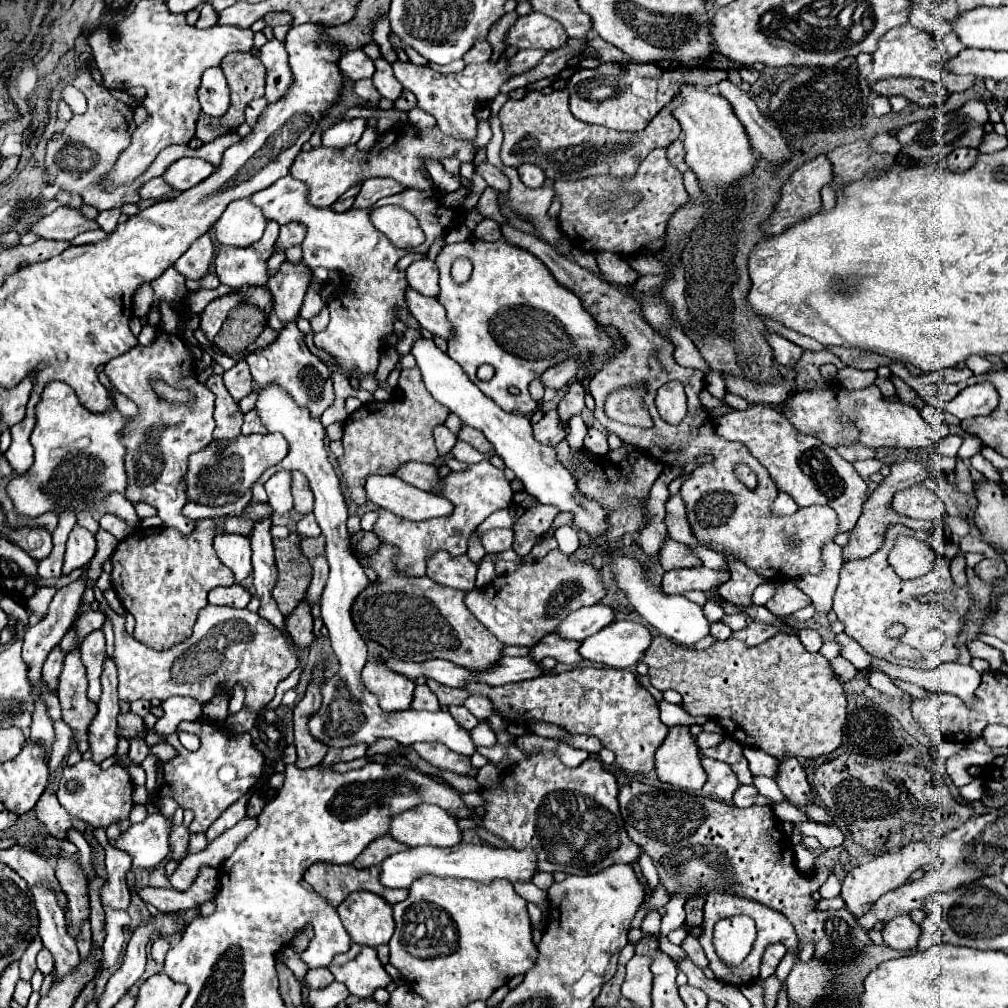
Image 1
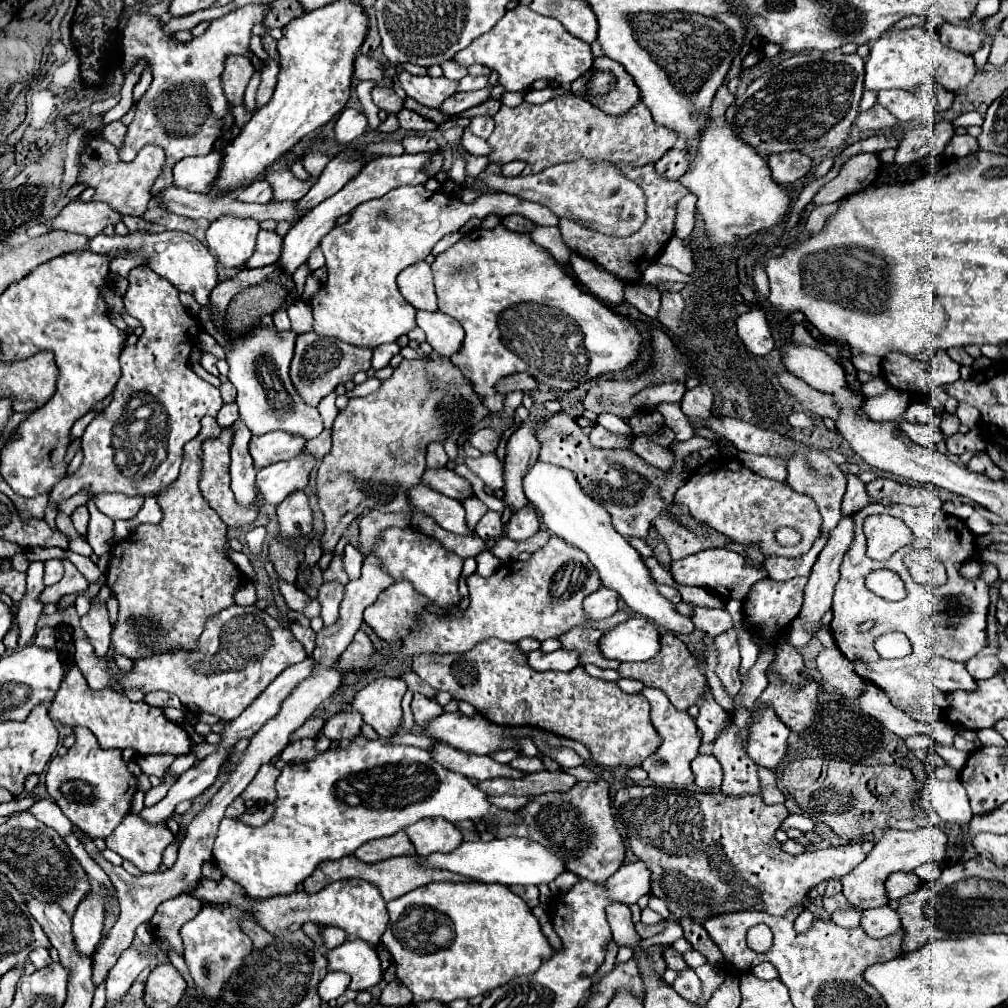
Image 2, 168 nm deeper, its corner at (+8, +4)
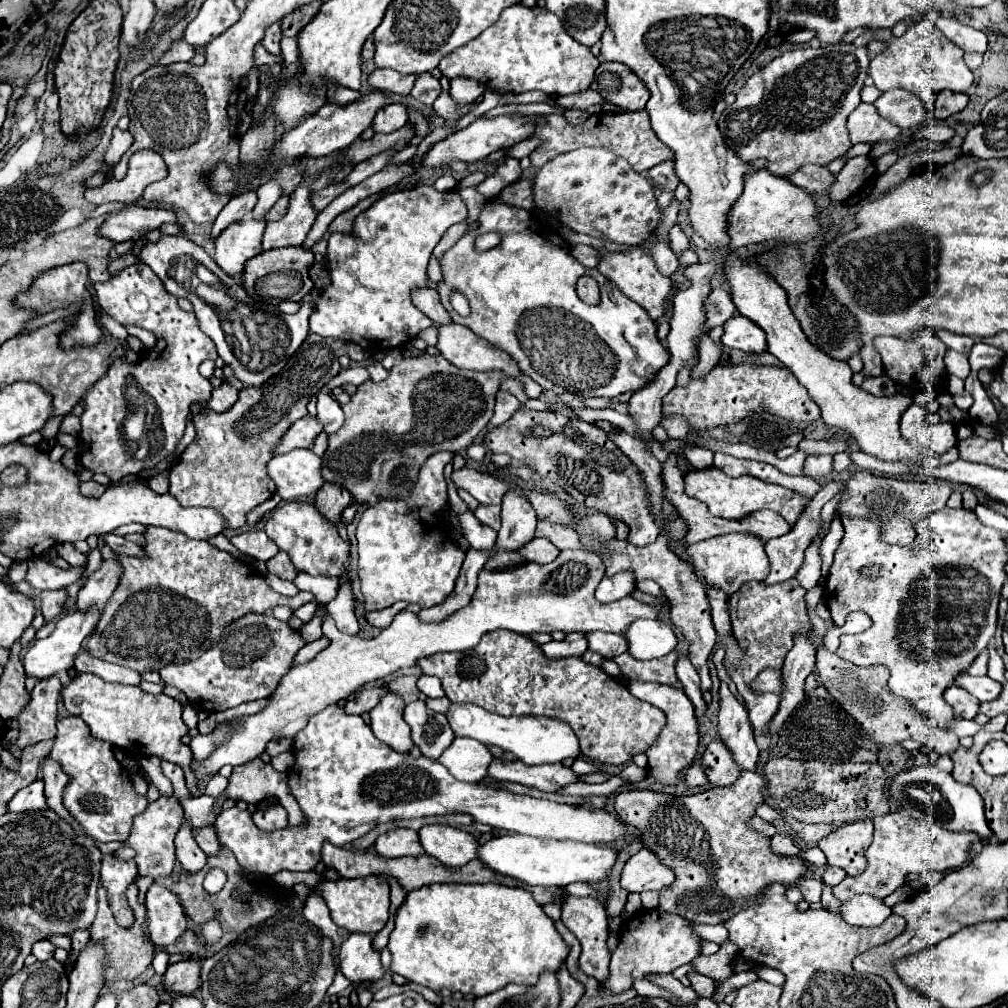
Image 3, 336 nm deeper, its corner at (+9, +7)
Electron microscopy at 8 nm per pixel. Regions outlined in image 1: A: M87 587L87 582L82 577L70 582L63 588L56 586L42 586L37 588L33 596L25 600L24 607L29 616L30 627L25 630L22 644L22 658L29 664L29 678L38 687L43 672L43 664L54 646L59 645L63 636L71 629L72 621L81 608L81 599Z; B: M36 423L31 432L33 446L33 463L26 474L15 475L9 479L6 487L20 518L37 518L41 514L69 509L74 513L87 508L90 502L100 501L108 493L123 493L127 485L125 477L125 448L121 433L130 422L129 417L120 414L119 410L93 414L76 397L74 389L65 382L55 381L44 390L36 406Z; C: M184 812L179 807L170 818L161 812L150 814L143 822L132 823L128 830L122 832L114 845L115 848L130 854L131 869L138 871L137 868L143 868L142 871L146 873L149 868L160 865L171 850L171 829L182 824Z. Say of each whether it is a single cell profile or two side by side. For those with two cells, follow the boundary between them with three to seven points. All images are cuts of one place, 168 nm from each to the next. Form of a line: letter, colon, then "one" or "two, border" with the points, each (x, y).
A: two, border (59, 589), (49, 602), (45, 614), (38, 621), (30, 625)
B: one
C: one

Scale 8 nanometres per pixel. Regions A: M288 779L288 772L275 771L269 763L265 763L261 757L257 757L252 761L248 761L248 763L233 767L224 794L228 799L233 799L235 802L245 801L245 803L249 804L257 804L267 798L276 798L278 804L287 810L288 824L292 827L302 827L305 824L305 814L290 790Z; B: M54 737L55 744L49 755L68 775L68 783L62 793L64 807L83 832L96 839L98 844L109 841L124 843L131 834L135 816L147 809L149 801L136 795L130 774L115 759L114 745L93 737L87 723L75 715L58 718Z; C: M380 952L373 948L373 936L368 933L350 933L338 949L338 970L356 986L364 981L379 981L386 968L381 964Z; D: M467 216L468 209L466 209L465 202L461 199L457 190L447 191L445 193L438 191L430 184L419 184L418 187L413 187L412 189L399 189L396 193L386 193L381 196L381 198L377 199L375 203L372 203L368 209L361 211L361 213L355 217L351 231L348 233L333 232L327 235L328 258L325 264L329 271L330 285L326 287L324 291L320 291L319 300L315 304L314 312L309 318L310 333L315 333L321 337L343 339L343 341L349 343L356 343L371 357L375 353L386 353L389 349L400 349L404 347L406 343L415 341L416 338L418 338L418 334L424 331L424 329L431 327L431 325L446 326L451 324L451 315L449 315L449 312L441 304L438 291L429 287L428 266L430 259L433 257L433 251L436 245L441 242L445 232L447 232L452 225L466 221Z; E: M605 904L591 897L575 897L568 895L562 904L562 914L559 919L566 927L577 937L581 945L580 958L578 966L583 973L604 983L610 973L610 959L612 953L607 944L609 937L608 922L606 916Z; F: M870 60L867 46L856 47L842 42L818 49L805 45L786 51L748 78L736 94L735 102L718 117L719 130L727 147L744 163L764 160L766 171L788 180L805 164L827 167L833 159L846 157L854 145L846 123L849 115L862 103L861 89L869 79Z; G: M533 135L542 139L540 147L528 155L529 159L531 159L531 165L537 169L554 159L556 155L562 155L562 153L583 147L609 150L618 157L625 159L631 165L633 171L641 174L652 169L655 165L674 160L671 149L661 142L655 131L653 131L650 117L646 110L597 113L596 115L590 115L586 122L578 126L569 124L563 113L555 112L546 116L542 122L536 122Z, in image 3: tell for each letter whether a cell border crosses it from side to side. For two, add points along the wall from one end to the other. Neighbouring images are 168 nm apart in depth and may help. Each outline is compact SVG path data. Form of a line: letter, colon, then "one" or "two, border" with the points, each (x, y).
A: one
B: one
C: one
D: two, border (428, 287), (416, 289), (411, 294), (411, 298), (413, 303), (434, 323)
E: one
F: one
G: one

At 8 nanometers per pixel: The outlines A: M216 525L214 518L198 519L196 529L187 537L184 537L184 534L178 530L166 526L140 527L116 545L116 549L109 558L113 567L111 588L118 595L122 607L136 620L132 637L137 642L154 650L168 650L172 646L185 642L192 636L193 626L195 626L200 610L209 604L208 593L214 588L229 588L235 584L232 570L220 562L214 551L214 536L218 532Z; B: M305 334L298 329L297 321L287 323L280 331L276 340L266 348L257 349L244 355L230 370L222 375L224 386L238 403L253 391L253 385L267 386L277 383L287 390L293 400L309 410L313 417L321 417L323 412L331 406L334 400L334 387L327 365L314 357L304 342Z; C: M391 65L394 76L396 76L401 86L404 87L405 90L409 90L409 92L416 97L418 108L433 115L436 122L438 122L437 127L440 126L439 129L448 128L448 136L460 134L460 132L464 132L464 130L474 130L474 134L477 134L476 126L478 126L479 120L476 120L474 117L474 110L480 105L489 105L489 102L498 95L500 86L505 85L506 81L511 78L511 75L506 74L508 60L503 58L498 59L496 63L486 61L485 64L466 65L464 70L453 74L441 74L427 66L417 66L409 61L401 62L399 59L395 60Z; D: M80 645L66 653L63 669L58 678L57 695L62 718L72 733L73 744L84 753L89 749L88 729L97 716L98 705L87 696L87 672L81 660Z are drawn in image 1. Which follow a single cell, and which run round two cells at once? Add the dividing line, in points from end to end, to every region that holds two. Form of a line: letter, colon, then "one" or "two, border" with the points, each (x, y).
A: one
B: two, border (243, 358), (249, 371), (254, 383)
C: one
D: one

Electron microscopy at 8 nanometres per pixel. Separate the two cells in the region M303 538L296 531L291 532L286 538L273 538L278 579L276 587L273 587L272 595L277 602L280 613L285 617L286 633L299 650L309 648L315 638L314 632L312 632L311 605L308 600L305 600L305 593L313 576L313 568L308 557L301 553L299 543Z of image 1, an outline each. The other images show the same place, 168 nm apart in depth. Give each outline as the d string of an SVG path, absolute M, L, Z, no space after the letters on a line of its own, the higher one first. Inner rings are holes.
M296 531L286 538L273 538L278 579L272 595L284 617L305 597L313 576L308 557L301 553L299 543L303 538Z
M305 597L298 602L296 609L285 616L286 633L299 650L309 648L314 640L311 605Z

